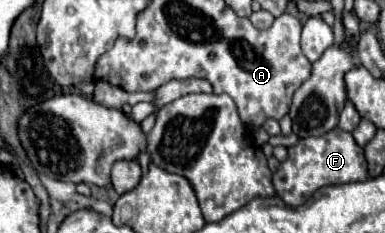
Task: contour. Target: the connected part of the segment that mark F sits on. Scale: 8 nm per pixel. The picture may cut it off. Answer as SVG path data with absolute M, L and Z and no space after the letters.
M335 127L333 131L325 133L323 137L309 137L301 139L297 145L289 147L289 157L285 163L279 165L279 169L273 175L273 185L277 195L291 207L303 205L311 195L333 183L353 183L353 181L365 181L367 179L367 163L363 149L357 147L351 133L341 131Z

